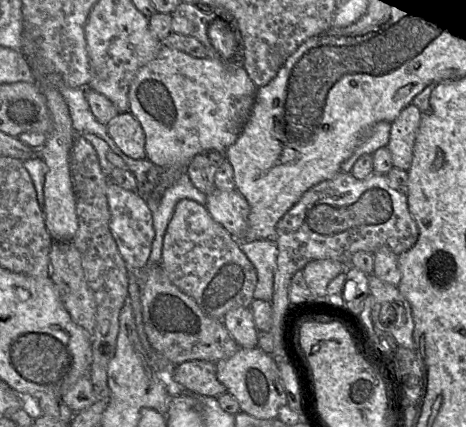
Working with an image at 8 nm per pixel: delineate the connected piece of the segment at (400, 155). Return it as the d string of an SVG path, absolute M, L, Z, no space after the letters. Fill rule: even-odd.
M410 103L391 123L387 147L391 153L392 165L405 169L407 172L413 159L414 144L421 115L420 108Z

